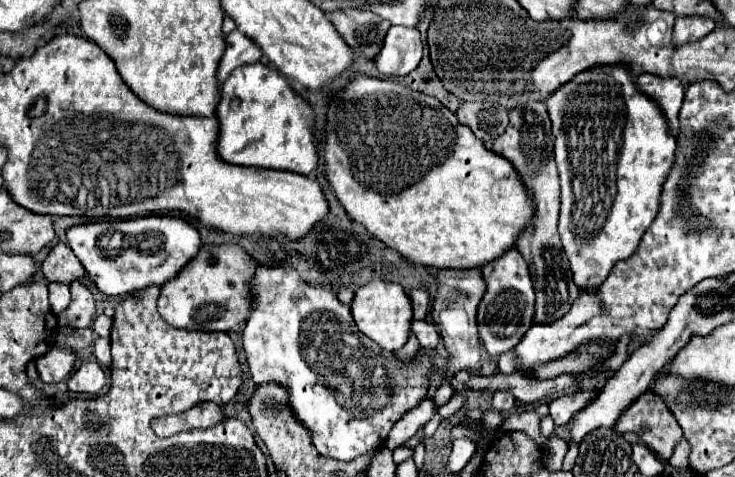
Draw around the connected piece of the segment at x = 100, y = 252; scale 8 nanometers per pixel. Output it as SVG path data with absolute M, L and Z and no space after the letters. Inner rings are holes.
M145 216L117 222L79 224L67 230L67 244L85 266L89 278L107 296L125 296L151 284L161 286L171 280L201 248L199 232L175 216Z

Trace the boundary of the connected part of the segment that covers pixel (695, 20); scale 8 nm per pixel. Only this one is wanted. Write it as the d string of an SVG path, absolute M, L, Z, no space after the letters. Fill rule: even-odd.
M703 16L677 18L675 20L675 28L673 28L673 44L679 46L679 44L687 44L687 42L701 40L713 28L715 28L715 22L709 20L709 18L703 18Z

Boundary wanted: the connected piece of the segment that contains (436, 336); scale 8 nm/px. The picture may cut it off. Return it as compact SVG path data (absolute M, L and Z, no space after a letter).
M421 320L421 322L413 322L413 334L417 336L419 344L425 348L425 350L435 350L437 344L441 342L441 334L437 330L437 326L429 320Z

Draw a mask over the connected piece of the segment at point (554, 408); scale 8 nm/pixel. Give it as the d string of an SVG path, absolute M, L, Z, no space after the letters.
M577 392L577 394L563 394L559 398L549 400L549 410L555 426L567 424L579 410L587 406L591 398L593 398L591 392Z

